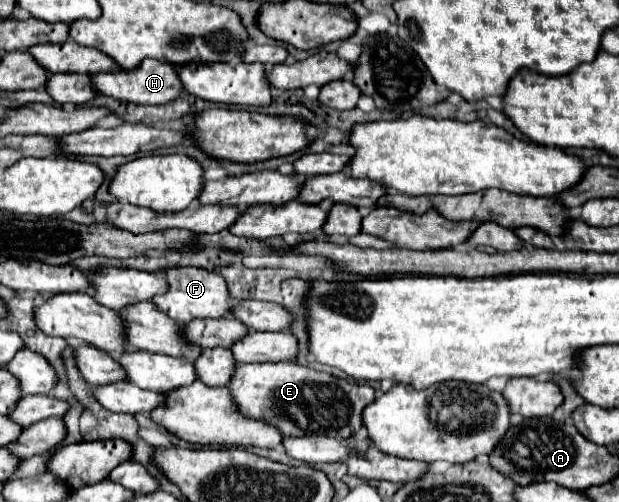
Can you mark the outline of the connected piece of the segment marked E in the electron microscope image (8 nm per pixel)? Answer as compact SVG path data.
M236 364L232 382L228 384L240 412L276 424L284 436L332 436L350 438L358 432L362 422L362 412L370 406L376 396L374 388L368 384L352 384L340 380L328 372L316 372L298 364Z

